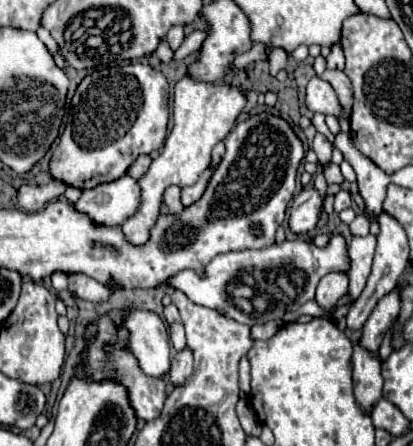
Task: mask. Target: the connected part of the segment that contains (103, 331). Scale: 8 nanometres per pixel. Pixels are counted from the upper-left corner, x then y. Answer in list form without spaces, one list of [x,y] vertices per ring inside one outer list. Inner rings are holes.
[[[109,313],[99,315],[95,325],[97,325],[95,339],[85,347],[85,355],[83,355],[83,361],[79,365],[85,371],[87,381],[95,381],[95,383],[101,383],[101,381],[107,381],[107,379],[115,381],[115,383],[119,383],[119,385],[123,385],[127,389],[129,405],[133,407],[137,419],[151,421],[151,419],[159,417],[159,413],[163,409],[163,403],[165,403],[165,397],[167,397],[165,379],[163,377],[145,375],[141,371],[141,367],[139,367],[137,357],[127,347],[121,347],[121,349],[115,349],[115,351],[107,351],[107,345],[115,345],[117,343],[117,323],[115,323],[115,319]]]

